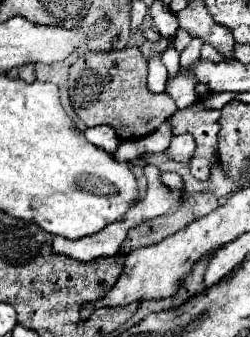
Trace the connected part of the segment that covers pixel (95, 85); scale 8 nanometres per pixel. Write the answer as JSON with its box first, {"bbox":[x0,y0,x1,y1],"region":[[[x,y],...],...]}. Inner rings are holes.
{"bbox":[70,47,176,139],"region":[[[136,47],[110,53],[86,53],[70,69],[70,103],[88,127],[110,125],[120,139],[144,137],[176,111],[174,101],[165,92],[160,96],[146,89],[146,77],[148,63]]]}

